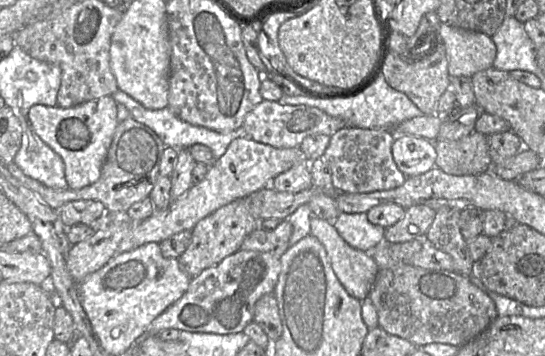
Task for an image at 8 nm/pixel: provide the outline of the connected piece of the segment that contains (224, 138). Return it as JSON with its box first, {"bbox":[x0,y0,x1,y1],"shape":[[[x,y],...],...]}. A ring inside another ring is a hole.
{"bbox":[111,90,239,160],"shape":[[[117,90],[111,96],[117,103],[123,104],[128,109],[131,118],[152,129],[160,137],[166,147],[188,149],[192,145],[203,144],[210,148],[214,159],[218,160],[226,152],[232,140],[239,134],[235,132],[220,133],[202,126],[192,125],[178,118],[168,106],[158,110],[147,109],[121,90]]]}

